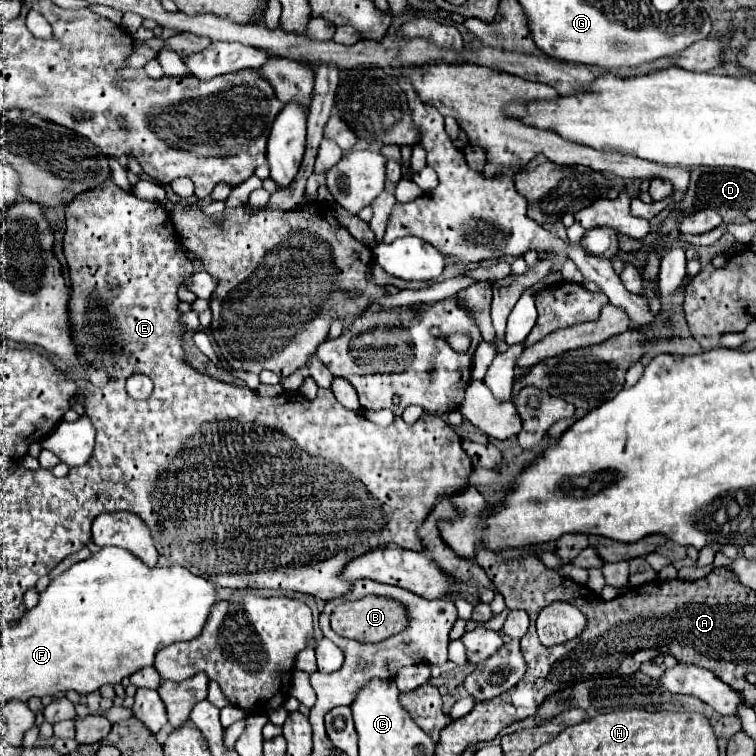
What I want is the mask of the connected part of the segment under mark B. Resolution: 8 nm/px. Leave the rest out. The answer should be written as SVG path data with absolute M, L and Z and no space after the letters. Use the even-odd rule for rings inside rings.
M364 596L356 602L344 602L342 606L338 606L330 618L332 630L340 636L358 640L358 642L378 642L382 638L390 638L394 634L398 634L400 630L404 630L408 626L410 618L408 618L408 610L406 606L398 604L394 598L386 598L386 596Z

